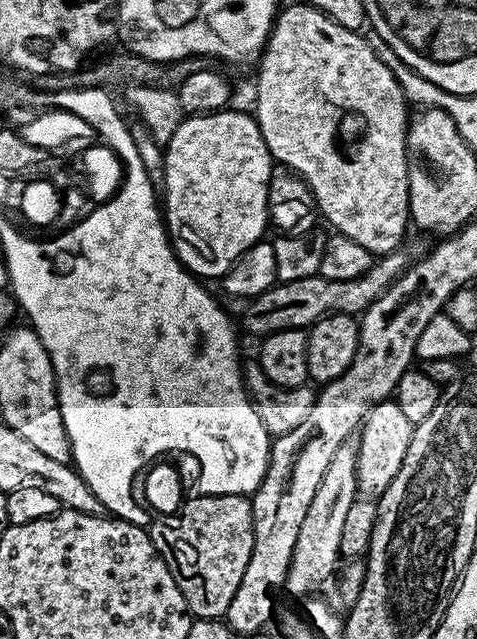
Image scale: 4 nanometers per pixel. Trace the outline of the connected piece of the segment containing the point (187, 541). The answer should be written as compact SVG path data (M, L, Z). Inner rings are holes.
M194 494L186 498L176 516L177 535L169 535L159 550L167 569L171 569L171 577L175 577L175 585L179 585L179 593L183 593L189 614L197 619L220 620L228 616L231 597L235 597L235 589L239 589L239 581L243 581L243 573L247 569L247 561L251 561L253 548L253 504L244 495L202 495Z

